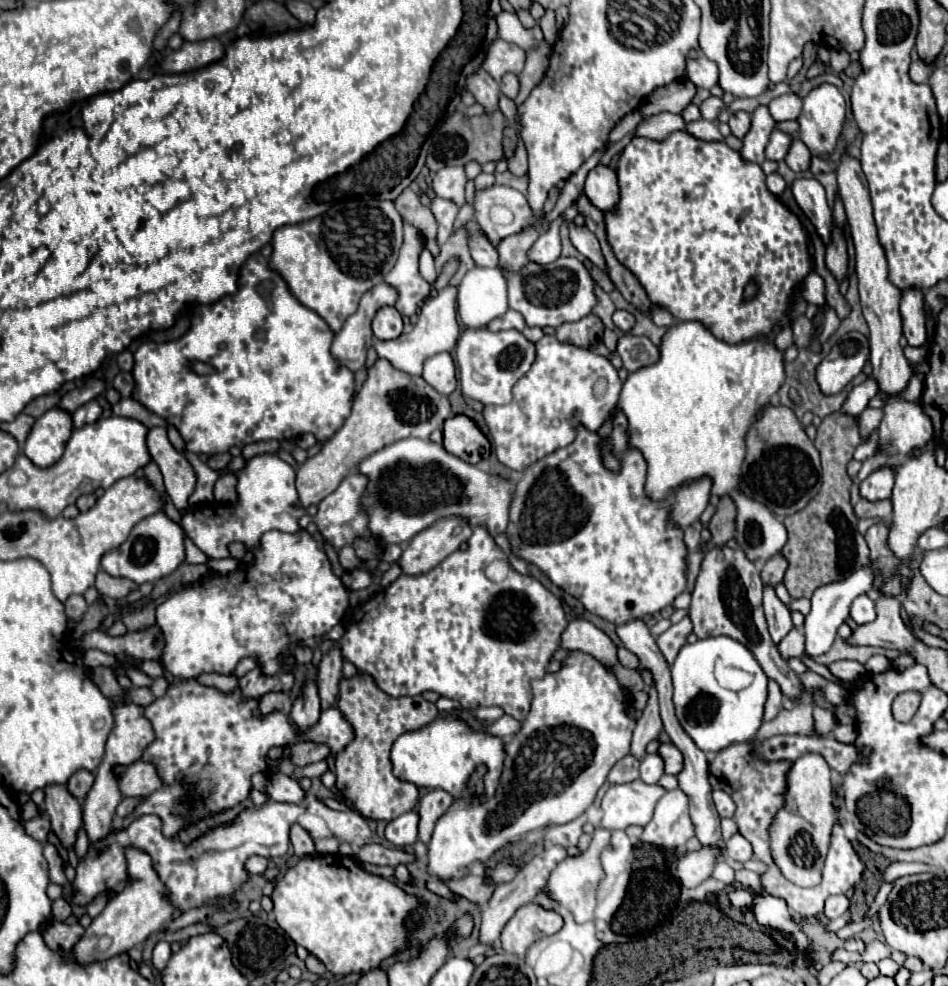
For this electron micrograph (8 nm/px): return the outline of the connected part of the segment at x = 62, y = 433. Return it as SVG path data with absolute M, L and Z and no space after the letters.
M50 408L36 420L28 440L24 442L24 454L36 466L48 468L60 460L72 430L72 414L62 408Z

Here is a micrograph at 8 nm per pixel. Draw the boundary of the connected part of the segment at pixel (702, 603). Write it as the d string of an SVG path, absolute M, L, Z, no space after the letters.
M724 544L714 546L702 558L700 574L696 578L696 588L692 592L690 604L690 620L694 624L694 634L698 638L710 636L730 636L740 640L760 662L764 674L776 680L782 688L782 694L788 698L798 698L802 694L802 686L798 682L796 672L792 672L786 660L780 656L776 646L768 636L768 626L764 620L762 604L762 578L754 562L746 558L746 554L738 548L728 548Z

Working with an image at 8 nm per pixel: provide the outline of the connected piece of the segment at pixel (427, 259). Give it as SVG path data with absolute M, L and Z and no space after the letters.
M424 248L424 252L422 252L422 258L420 258L420 272L422 272L422 276L430 282L430 284L434 284L436 282L436 270L434 270L434 258L430 256L430 252Z

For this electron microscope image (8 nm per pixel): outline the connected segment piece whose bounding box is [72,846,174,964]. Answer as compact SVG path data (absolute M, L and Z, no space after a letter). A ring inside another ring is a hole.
M130 846L130 848L126 848L126 862L128 862L128 870L126 870L128 882L126 882L124 890L118 892L108 902L104 912L92 920L92 924L86 928L86 934L82 936L82 940L72 948L72 956L82 964L90 964L90 962L96 962L96 960L106 960L106 958L112 958L116 954L128 952L132 946L142 944L152 932L158 932L166 922L172 920L174 906L168 898L166 886L162 884L162 880L158 878L156 870L154 870L150 854L140 850L140 848ZM104 936L108 938L110 946L108 946L108 950L98 952L96 950L98 942Z

